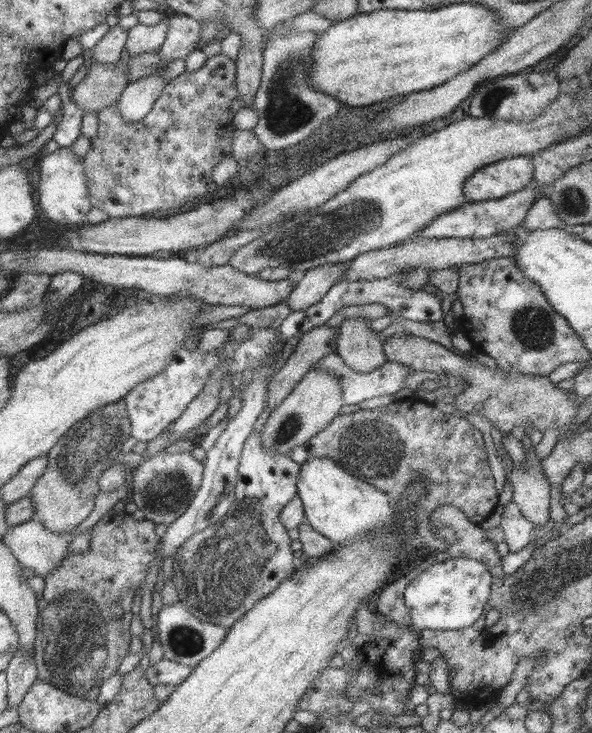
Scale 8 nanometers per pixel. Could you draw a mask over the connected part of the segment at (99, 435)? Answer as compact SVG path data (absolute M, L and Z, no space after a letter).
M122 399L91 411L71 425L45 454L47 466L29 495L34 506L32 518L39 520L45 530L59 536L79 526L93 510L95 496L99 493L97 477L119 458L121 444L130 434L131 424Z

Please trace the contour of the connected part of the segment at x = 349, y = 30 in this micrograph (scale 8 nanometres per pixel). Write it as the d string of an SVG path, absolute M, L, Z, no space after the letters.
M475 3L448 4L448 6L437 9L383 9L367 14L357 13L349 18L335 21L333 25L329 25L327 30L317 33L317 39L313 41L313 47L311 47L311 60L313 60L313 63L311 63L311 71L309 71L309 86L311 86L313 90L319 90L319 92L325 92L325 94L333 96L335 100L351 108L384 103L385 100L391 98L391 96L406 95L441 85L441 83L444 83L447 79L455 77L457 73L472 67L479 59L483 59L485 55L489 55L489 52L496 49L497 46L501 48L501 41L503 41L505 35L509 35L511 31L513 31L513 29L503 30L503 28L501 28L501 22L497 20L495 14L492 14L492 11L484 8L484 6L478 6L478 4Z

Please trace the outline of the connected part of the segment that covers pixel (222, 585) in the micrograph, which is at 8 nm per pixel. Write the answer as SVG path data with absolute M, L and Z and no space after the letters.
M253 430L245 438L237 467L237 482L234 500L229 510L215 523L190 536L172 555L172 576L178 601L183 603L189 614L199 620L230 628L258 600L277 588L277 584L291 576L296 566L293 551L289 547L287 529L279 520L281 508L297 493L295 480L299 464L289 456L265 452L261 448L261 430Z

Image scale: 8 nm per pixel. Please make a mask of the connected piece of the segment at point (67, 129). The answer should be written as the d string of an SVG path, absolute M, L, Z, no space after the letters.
M61 82L57 93L60 96L61 104L63 106L63 113L61 120L58 122L52 140L57 142L60 147L69 147L79 135L81 135L81 110L69 101L69 90L67 82Z

